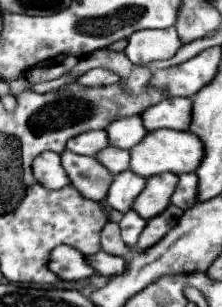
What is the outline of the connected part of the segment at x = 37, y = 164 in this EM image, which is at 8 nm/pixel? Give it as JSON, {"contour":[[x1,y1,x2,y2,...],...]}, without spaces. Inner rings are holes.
{"contour":[[42,152,40,156,36,156,32,162,32,172,34,178,46,188,56,190,70,184,64,168,60,166,60,154,56,152]]}

